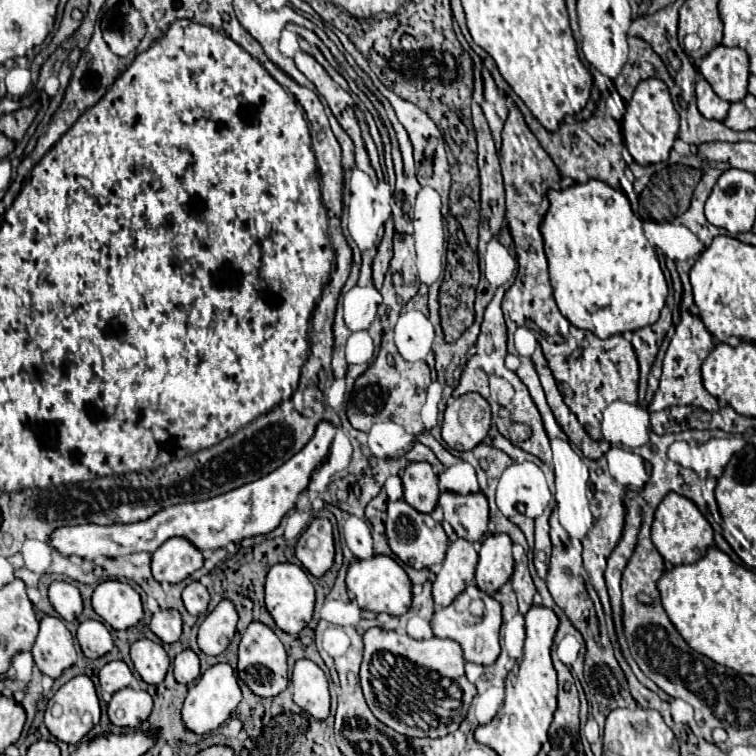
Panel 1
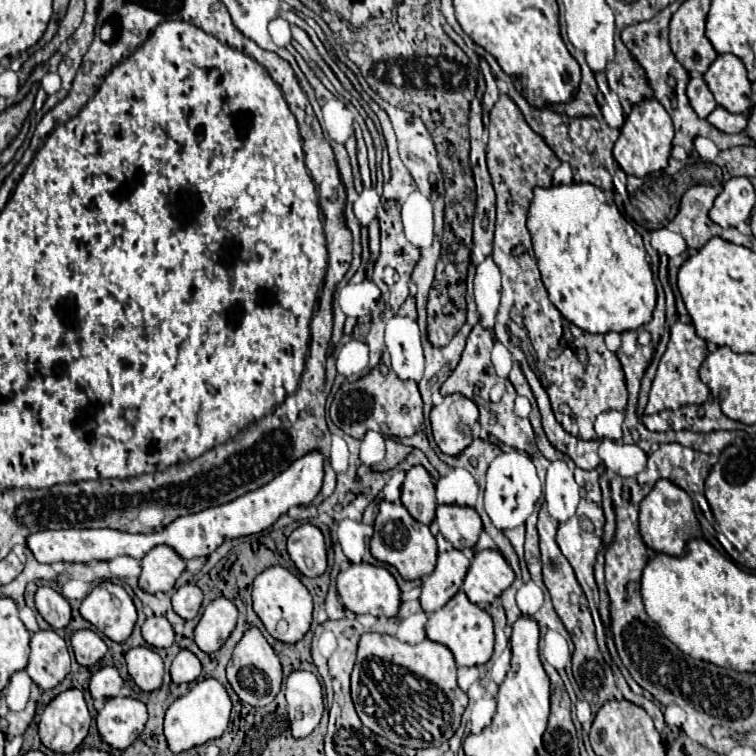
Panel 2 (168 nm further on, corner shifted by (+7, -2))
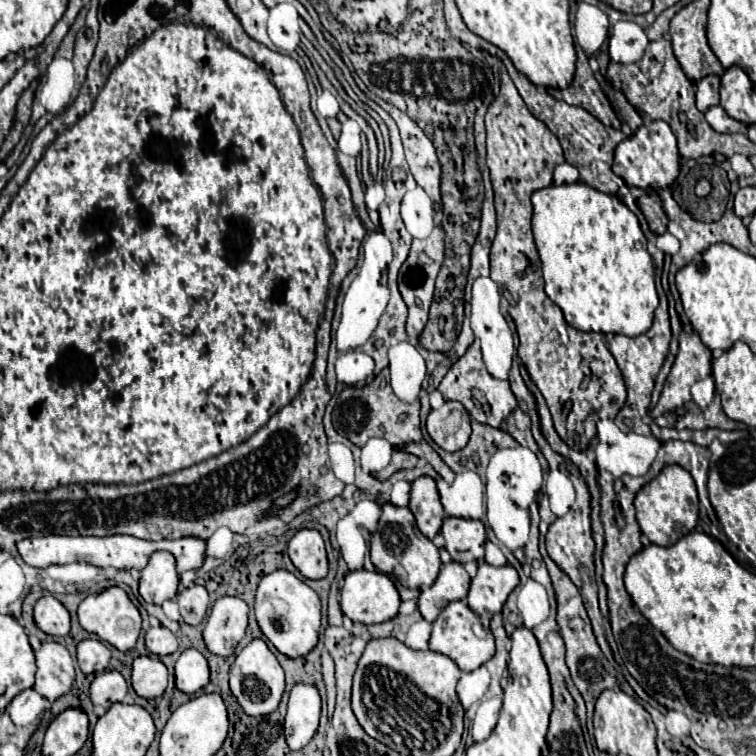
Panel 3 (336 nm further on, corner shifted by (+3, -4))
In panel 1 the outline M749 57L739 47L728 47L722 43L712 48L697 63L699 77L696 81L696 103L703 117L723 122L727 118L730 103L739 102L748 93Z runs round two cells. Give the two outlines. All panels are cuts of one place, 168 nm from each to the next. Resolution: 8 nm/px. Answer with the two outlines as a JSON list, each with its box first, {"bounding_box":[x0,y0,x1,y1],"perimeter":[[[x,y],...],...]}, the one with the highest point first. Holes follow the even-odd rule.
[{"bounding_box":[697,43,749,103],"perimeter":[[[722,43],[697,63],[699,76],[704,77],[715,94],[727,103],[739,102],[747,95],[749,65],[745,50]]]},{"bounding_box":[696,76,730,122],"perimeter":[[[702,76],[696,81],[696,103],[701,115],[707,119],[723,122],[729,114],[730,103],[719,98]]]}]

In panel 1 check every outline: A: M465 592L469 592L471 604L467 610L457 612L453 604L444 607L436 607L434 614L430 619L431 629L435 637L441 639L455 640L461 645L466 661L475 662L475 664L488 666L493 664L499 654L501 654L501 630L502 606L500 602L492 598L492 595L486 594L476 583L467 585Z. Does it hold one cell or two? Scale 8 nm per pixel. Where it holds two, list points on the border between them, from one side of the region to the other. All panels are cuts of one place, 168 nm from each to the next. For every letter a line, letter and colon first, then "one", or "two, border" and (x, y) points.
A: one

